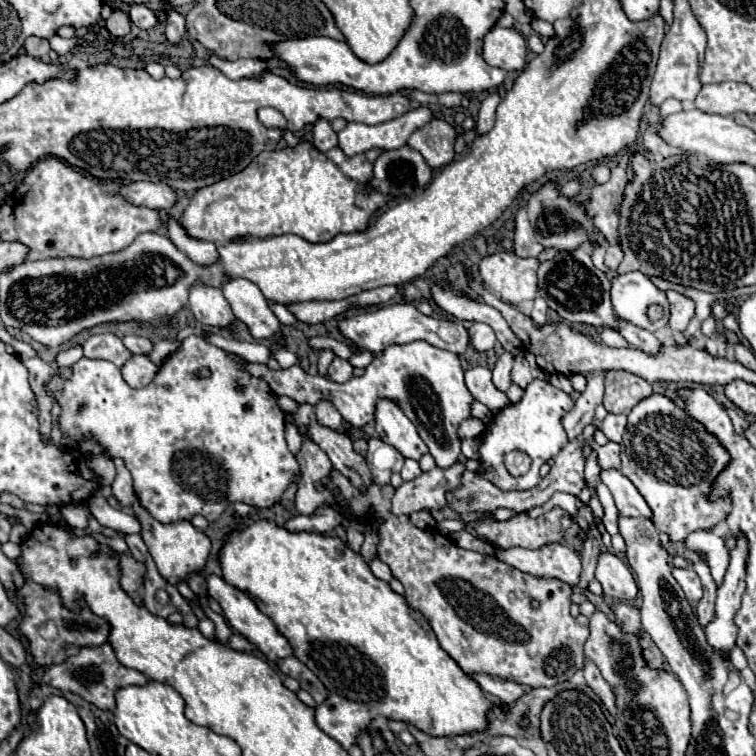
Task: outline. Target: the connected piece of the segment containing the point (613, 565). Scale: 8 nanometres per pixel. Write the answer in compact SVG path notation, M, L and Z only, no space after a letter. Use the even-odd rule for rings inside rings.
M601 551L599 555L595 579L601 583L603 593L611 599L633 601L637 597L639 589L637 589L631 569L617 555L609 551Z

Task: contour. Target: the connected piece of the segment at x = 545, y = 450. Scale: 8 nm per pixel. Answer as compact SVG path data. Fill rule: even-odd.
M533 379L527 385L525 395L521 397L521 401L517 405L507 405L501 413L497 413L493 417L493 421L489 423L487 431L481 435L483 443L479 447L479 455L481 455L481 465L485 467L483 477L495 483L495 459L503 459L503 453L507 453L507 451L521 449L533 459L531 469L523 477L511 477L509 473L503 473L501 477L497 477L497 485L501 489L505 489L505 491L533 489L541 481L539 467L547 459L555 457L561 451L561 447L567 443L567 435L565 435L565 431L561 427L561 417L571 407L573 407L573 399L567 393L553 387L549 381ZM499 445L501 445L501 449L499 449ZM497 451L501 451L501 453L497 453Z

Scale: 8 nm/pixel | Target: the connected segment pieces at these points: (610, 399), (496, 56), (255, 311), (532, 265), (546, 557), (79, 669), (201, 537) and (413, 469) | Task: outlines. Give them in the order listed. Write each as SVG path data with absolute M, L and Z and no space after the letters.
M605 371L603 405L609 413L627 413L641 399L653 395L653 387L629 371Z
M495 25L483 41L483 59L491 67L501 67L505 71L521 71L525 67L527 45L519 31L503 29Z
M235 279L225 283L221 291L235 317L247 325L255 339L275 339L281 333L281 323L257 285L247 279Z
M511 251L483 257L479 275L489 291L507 303L519 303L537 295L537 259L523 259Z
M557 543L557 545L545 545L545 549L495 549L497 557L501 557L501 561L505 561L507 565L535 575L535 577L543 577L543 579L559 579L571 587L577 585L579 581L579 573L581 573L581 563L579 563L579 555Z
M99 645L99 647L81 647L81 651L73 657L67 657L63 663L59 665L51 665L43 671L43 677L41 677L43 683L55 687L55 689L61 689L61 691L71 691L71 693L77 693L81 695L85 701L97 705L99 709L115 709L115 691L119 687L125 687L125 685L145 685L149 679L135 671L135 669L127 669L123 667L113 649L109 645Z
M139 501L133 503L133 511L135 511L135 517L141 523L141 539L145 541L159 573L169 583L175 585L175 583L183 581L189 573L201 571L205 567L205 561L207 561L209 551L211 551L211 541L203 531L193 527L191 521L175 521L175 523L167 523L167 525L159 523Z
M405 459L400 475L404 482L410 481L421 475L419 463L412 459Z

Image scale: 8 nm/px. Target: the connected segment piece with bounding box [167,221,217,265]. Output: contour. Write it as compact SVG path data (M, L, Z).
M169 221L169 223L167 223L167 231L169 231L169 239L171 239L193 263L211 265L211 263L217 259L215 243L191 239L191 237L185 233L185 229L181 229L181 225L179 225L177 221Z

